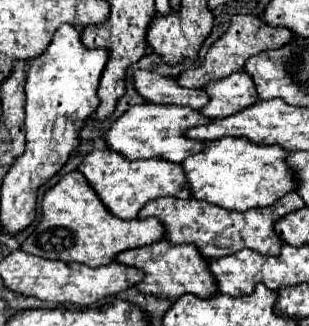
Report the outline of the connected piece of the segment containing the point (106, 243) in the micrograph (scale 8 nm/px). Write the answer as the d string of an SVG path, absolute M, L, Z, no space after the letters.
M78 170L66 174L56 186L46 190L42 198L42 210L44 216L34 234L24 242L22 250L28 254L64 262L80 262L86 266L106 266L114 262L120 252L154 244L162 240L166 232L158 218L122 220L110 214L84 174Z

